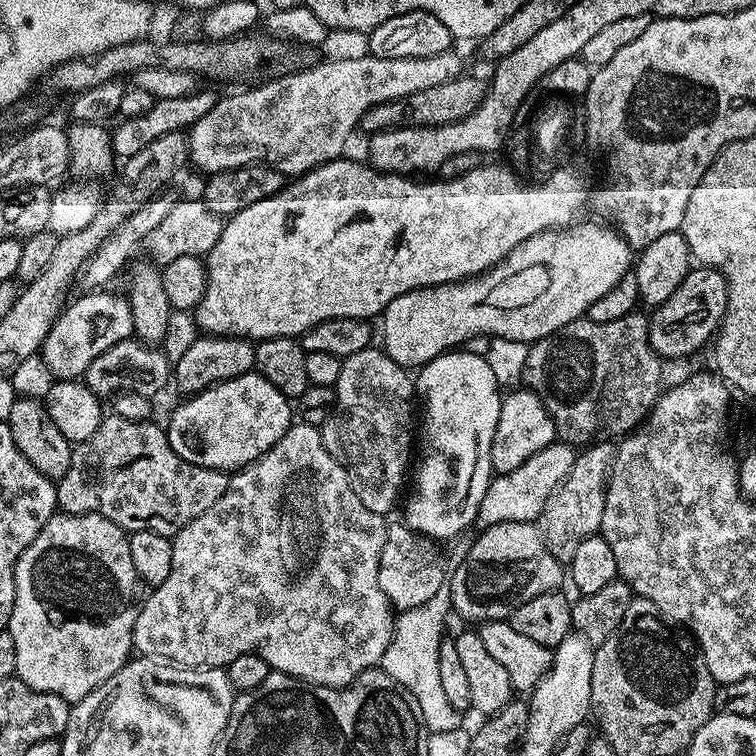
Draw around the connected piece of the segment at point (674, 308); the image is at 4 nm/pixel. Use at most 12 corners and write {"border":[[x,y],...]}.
{"border":[[696,266],[655,305],[648,341],[680,360],[715,337],[728,287]]}

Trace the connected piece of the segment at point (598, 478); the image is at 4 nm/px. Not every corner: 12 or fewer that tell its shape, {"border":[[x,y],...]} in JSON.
{"border":[[614,452],[579,453],[550,494],[538,527],[546,550],[570,562],[600,532]]}

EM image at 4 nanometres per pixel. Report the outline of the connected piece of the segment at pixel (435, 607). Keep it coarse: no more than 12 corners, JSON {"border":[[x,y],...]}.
{"border":[[447,586],[395,617],[380,659],[429,732],[461,727],[438,675]]}

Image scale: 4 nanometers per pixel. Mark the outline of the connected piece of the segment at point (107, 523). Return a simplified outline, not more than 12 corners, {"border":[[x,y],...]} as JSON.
{"border":[[52,515],[16,563],[16,676],[69,706],[133,655],[129,533]]}

